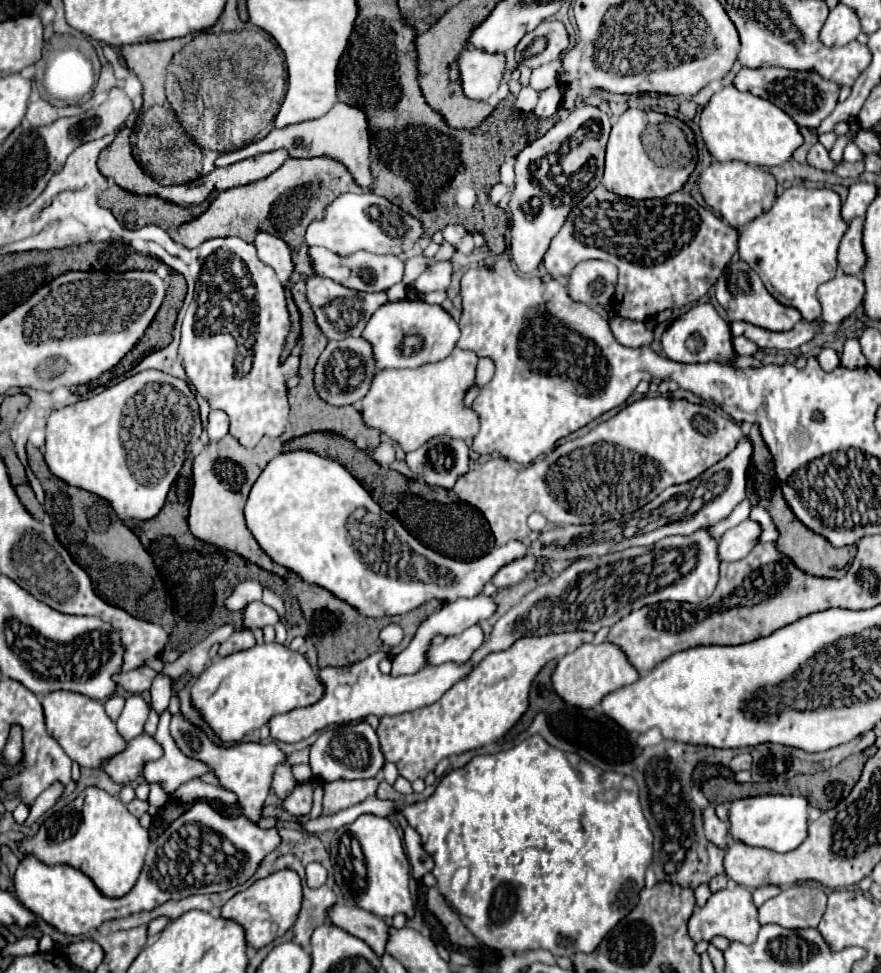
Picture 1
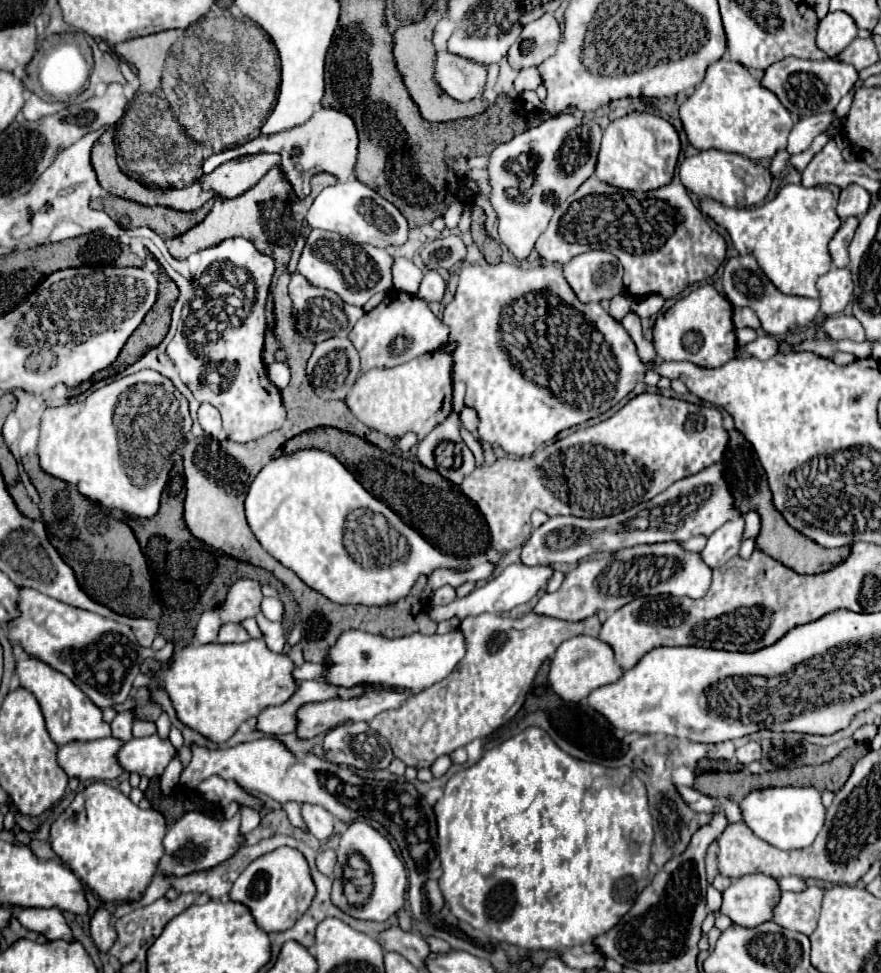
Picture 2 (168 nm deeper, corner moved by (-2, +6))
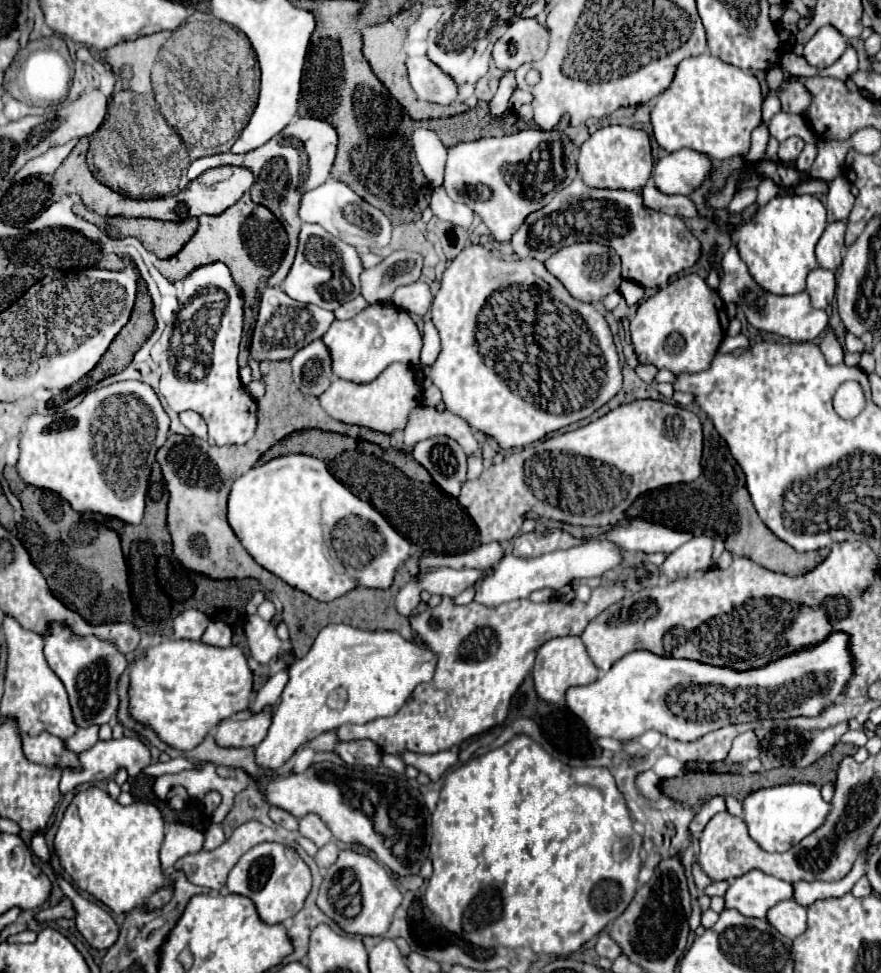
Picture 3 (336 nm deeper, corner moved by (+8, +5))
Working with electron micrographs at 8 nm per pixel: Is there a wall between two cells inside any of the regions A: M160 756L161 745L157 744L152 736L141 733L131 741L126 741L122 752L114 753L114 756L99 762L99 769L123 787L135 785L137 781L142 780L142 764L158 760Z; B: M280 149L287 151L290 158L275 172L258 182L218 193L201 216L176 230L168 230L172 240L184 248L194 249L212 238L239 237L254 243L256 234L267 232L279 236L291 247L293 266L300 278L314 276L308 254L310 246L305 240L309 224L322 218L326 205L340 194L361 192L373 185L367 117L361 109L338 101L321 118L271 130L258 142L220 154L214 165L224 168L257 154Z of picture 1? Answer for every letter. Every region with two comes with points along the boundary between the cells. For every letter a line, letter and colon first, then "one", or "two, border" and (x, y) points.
A: one
B: two, border (289, 158), (323, 156), (334, 159), (344, 167), (352, 179), (363, 189)

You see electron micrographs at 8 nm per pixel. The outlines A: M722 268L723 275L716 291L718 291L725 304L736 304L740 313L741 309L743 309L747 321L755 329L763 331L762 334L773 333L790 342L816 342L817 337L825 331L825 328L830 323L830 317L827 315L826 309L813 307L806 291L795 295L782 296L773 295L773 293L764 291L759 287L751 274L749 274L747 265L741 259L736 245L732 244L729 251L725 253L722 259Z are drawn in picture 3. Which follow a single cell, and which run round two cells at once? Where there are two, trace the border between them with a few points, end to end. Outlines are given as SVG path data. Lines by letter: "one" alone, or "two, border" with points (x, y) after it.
A: one

